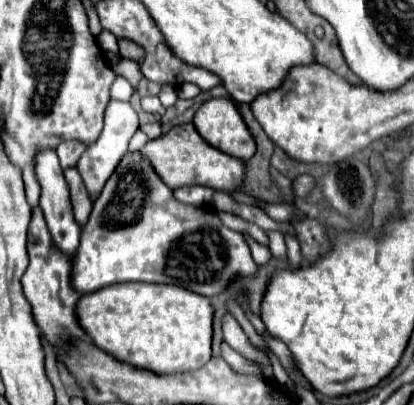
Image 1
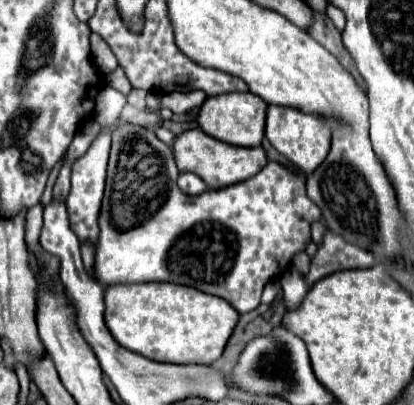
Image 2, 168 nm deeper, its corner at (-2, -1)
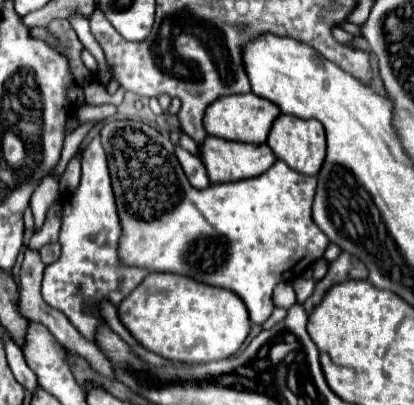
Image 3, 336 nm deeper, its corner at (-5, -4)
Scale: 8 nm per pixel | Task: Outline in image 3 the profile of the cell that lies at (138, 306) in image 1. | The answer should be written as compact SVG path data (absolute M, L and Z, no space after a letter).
M151 272L143 280L143 284L137 286L121 302L119 318L143 348L147 348L167 360L195 362L195 364L201 364L201 362L207 364L213 360L225 360L225 358L233 356L241 348L241 344L245 342L245 338L251 330L247 306L235 292L217 288L217 286L209 286L209 284L197 282L189 276L179 276L179 274L171 274L171 272Z

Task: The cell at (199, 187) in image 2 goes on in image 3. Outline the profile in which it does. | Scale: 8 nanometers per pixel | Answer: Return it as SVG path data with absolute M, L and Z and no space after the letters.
M175 146L175 154L177 154L177 158L179 158L179 162L181 162L183 170L185 170L185 176L189 178L189 182L195 188L207 188L209 186L209 176L207 176L207 170L205 170L201 158L189 154L181 146Z

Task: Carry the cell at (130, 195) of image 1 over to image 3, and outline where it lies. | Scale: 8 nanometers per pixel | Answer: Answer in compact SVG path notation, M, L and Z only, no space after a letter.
M107 118L101 128L101 144L107 152L113 192L123 226L119 244L121 258L127 264L149 268L149 272L175 272L211 286L233 290L247 304L253 324L263 324L271 316L275 308L271 300L273 288L279 280L283 280L283 274L293 270L295 278L297 274L305 272L313 260L323 256L331 242L311 218L317 178L303 176L281 160L277 160L257 178L209 184L207 188L197 190L189 184L181 170L173 142L169 140L169 132L155 130L143 122Z

